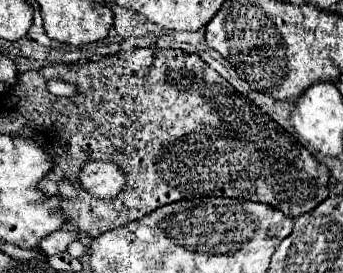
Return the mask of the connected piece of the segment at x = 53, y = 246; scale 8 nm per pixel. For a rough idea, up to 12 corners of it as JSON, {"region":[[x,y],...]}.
{"region":[[57,230],[45,242],[41,252],[47,256],[61,254],[79,234],[69,230]]}

